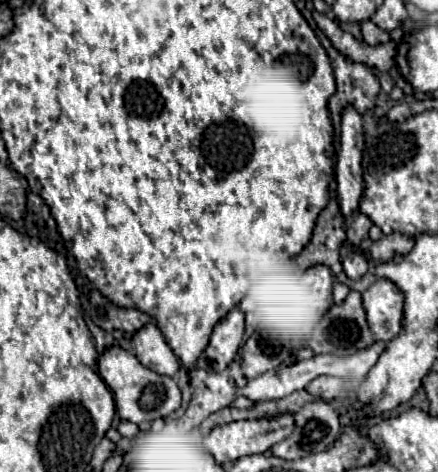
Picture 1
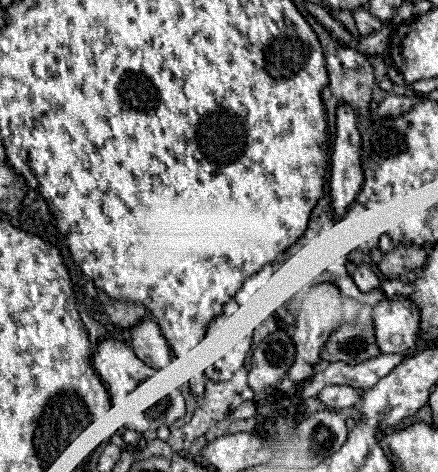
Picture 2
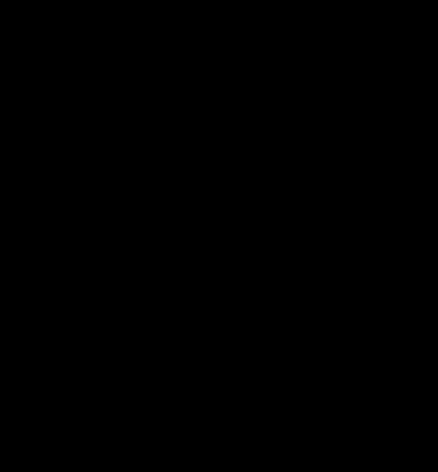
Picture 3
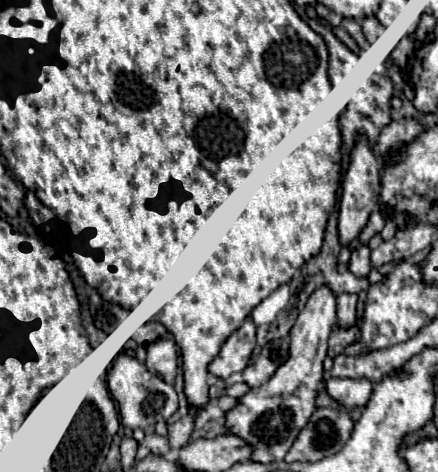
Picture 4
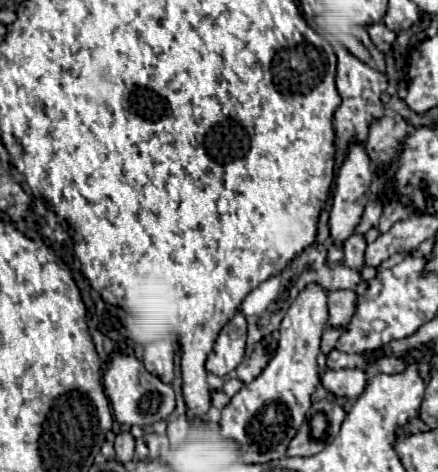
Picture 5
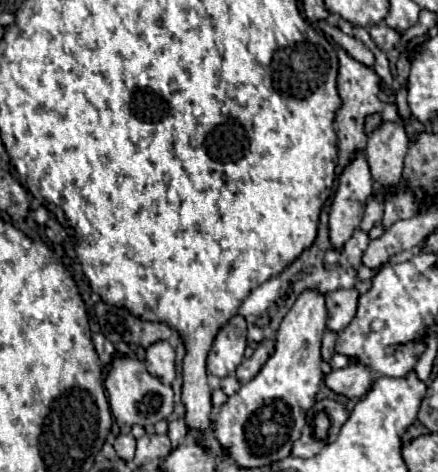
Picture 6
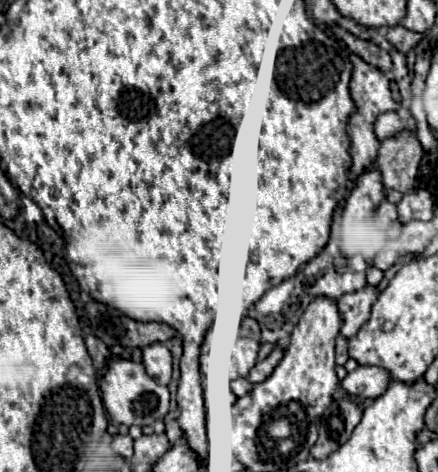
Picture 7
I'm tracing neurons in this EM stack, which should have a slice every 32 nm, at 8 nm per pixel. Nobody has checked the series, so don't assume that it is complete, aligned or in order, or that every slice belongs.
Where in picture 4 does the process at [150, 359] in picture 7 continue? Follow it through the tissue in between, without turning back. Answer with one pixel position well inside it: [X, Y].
[161, 359]

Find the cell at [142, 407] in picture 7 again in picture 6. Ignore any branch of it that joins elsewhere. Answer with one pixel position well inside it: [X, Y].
[136, 398]

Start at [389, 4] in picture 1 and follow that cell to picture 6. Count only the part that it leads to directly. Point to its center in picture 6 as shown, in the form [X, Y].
[403, 14]

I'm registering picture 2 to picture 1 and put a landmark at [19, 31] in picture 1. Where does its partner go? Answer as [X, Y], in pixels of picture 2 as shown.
[14, 24]

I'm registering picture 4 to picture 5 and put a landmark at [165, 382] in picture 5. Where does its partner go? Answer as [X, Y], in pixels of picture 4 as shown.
[167, 384]

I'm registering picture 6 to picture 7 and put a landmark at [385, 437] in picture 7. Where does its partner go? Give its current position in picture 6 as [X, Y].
[376, 436]

